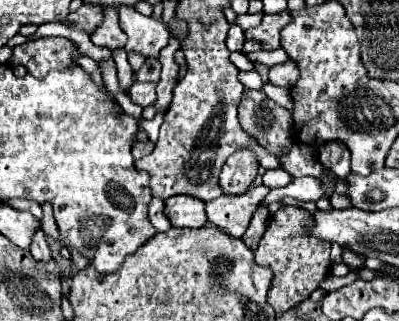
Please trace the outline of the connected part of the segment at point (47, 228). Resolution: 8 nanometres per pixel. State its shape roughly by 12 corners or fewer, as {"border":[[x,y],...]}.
{"border":[[42,203],[42,231],[58,241],[58,225],[52,205]]}

